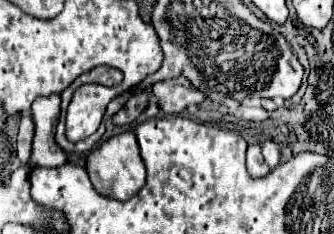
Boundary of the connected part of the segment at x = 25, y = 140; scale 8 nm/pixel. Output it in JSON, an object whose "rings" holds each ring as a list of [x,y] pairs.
{"rings":[[[22,114],[20,120],[20,132],[18,132],[18,144],[16,144],[16,152],[22,164],[28,162],[30,158],[30,148],[32,148],[32,136],[34,136],[34,122],[30,114]]]}

